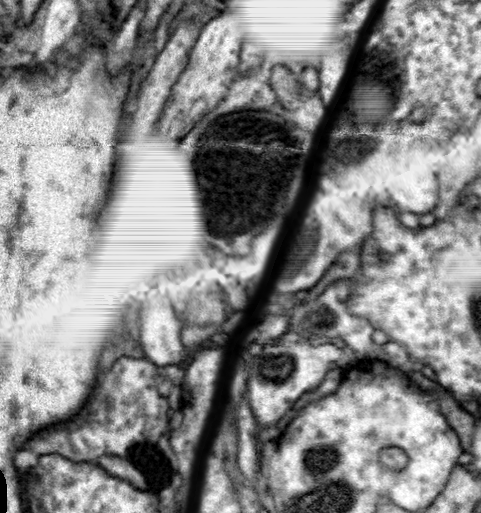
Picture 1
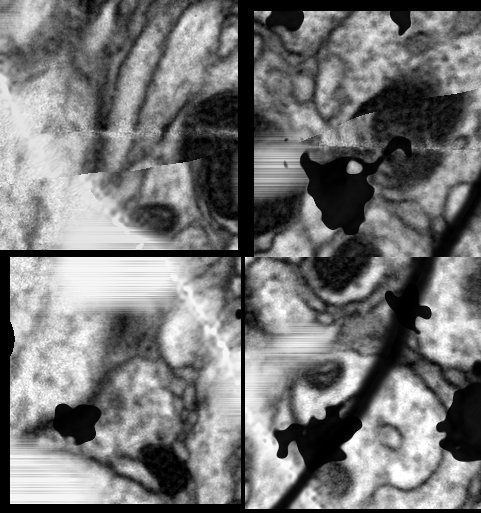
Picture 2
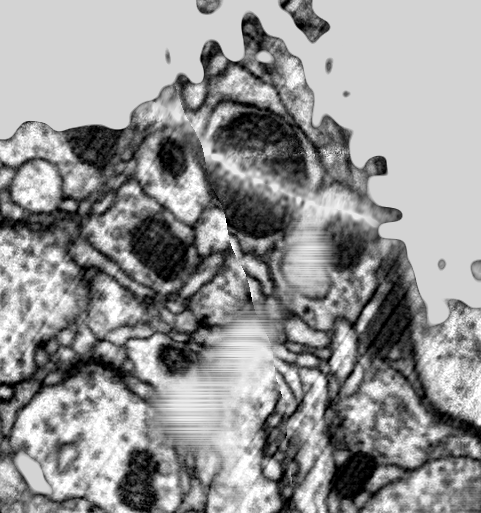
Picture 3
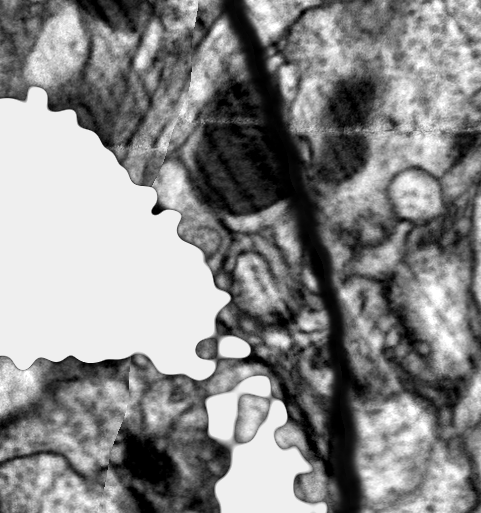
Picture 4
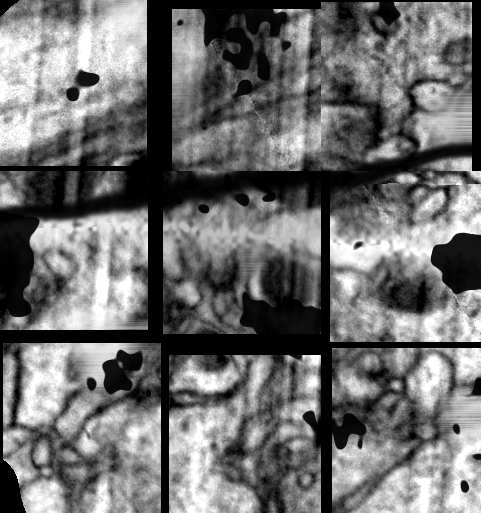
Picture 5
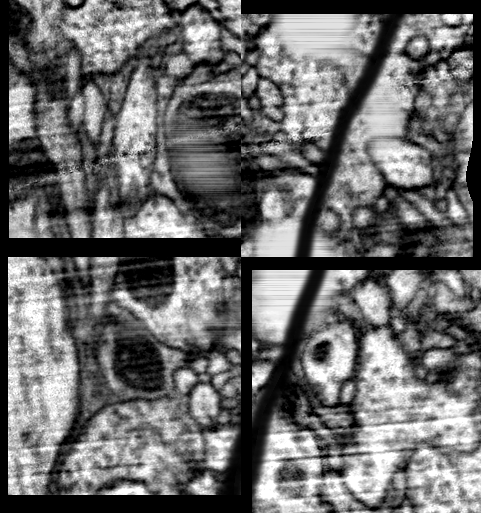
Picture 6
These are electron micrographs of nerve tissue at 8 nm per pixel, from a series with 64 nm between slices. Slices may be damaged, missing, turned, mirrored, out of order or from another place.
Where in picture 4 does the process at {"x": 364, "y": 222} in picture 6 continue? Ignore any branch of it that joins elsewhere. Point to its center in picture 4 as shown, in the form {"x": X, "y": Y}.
{"x": 368, "y": 233}

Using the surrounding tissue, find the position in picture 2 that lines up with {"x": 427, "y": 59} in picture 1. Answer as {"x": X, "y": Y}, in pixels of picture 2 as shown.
{"x": 471, "y": 82}

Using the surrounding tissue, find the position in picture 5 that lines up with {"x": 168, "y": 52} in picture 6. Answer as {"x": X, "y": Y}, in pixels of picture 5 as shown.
{"x": 361, "y": 131}

